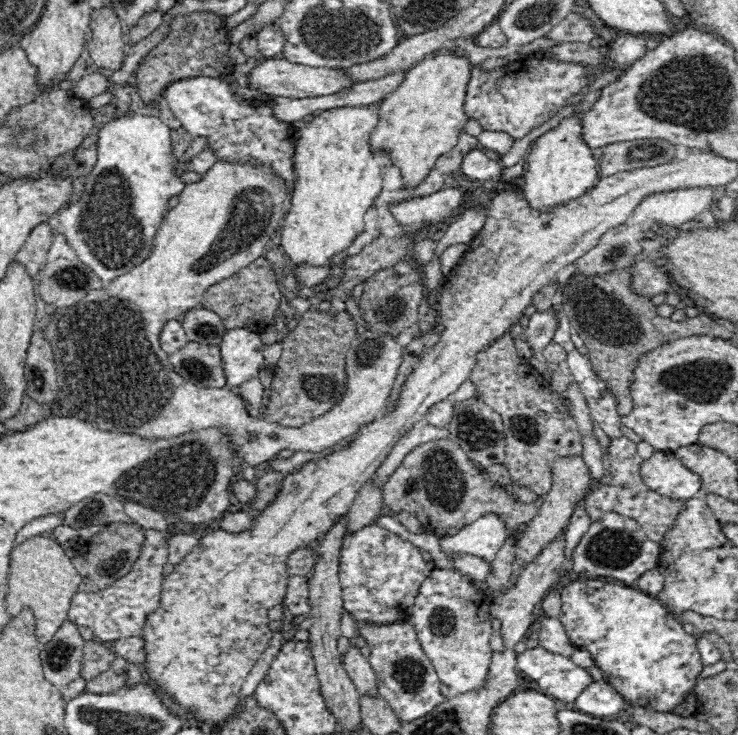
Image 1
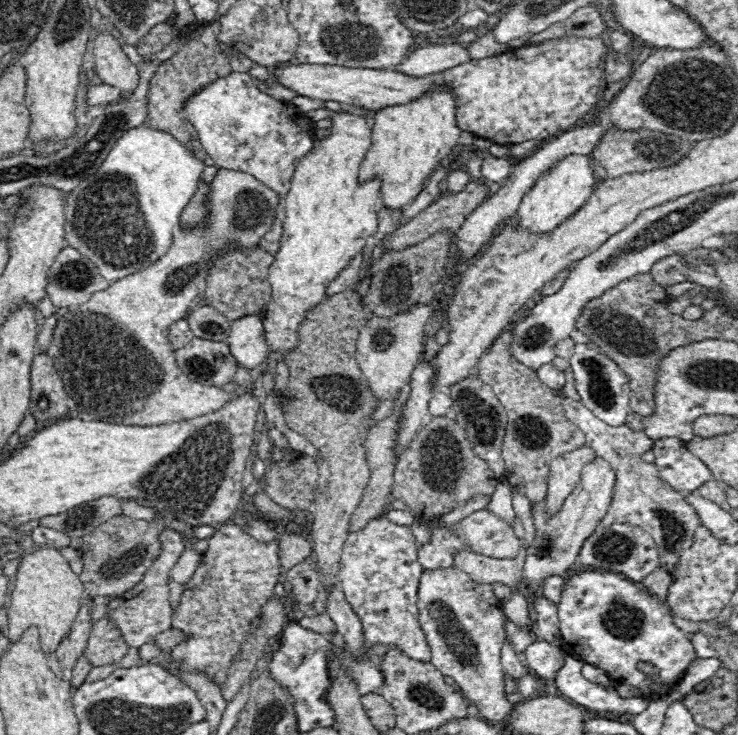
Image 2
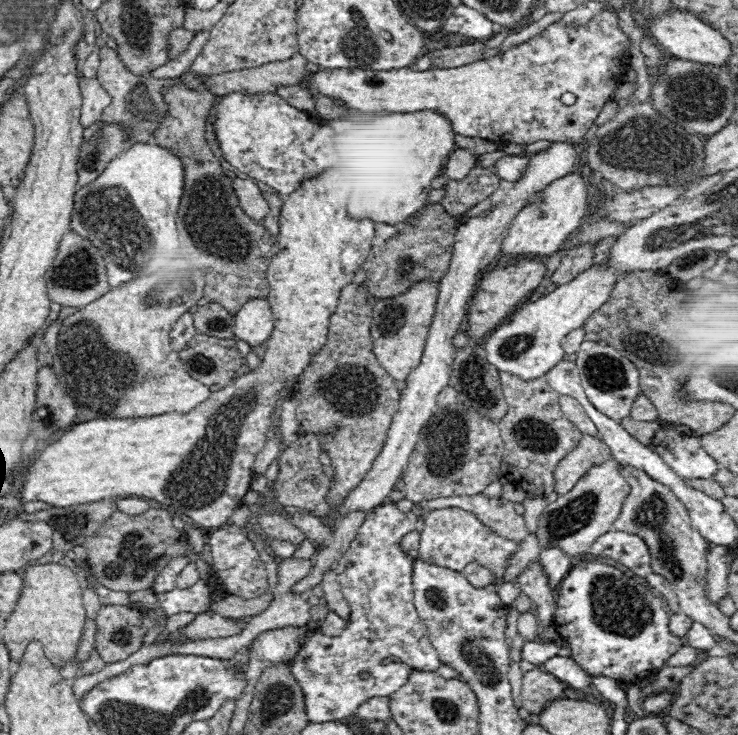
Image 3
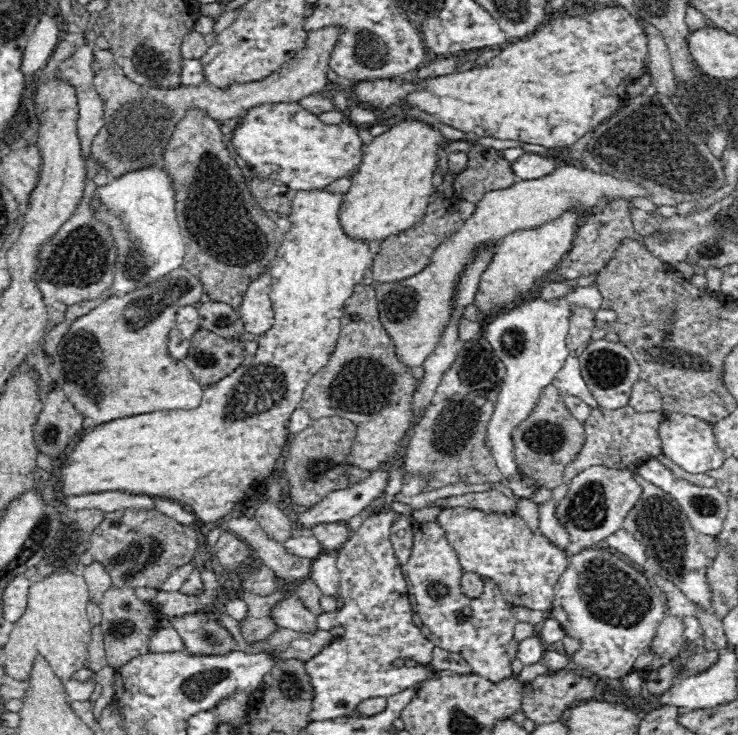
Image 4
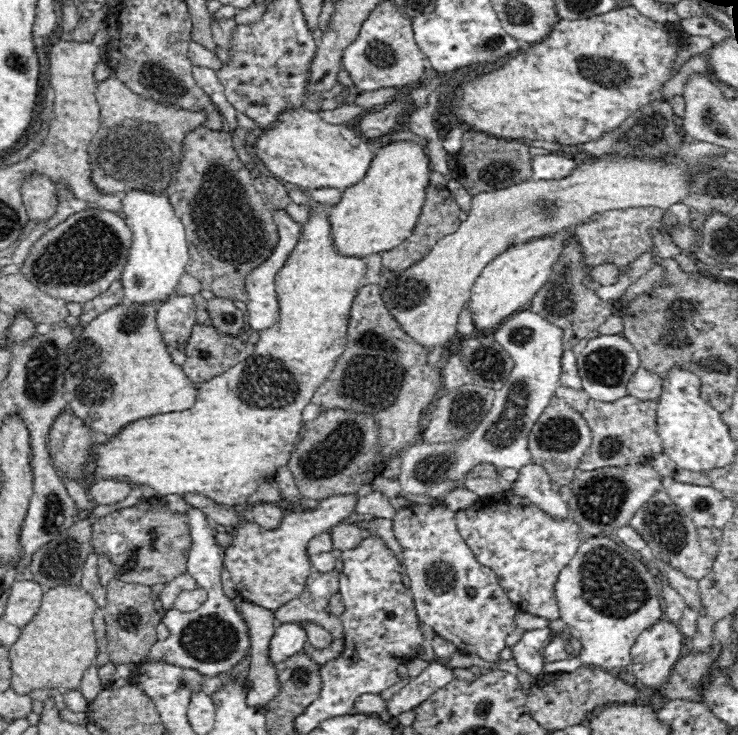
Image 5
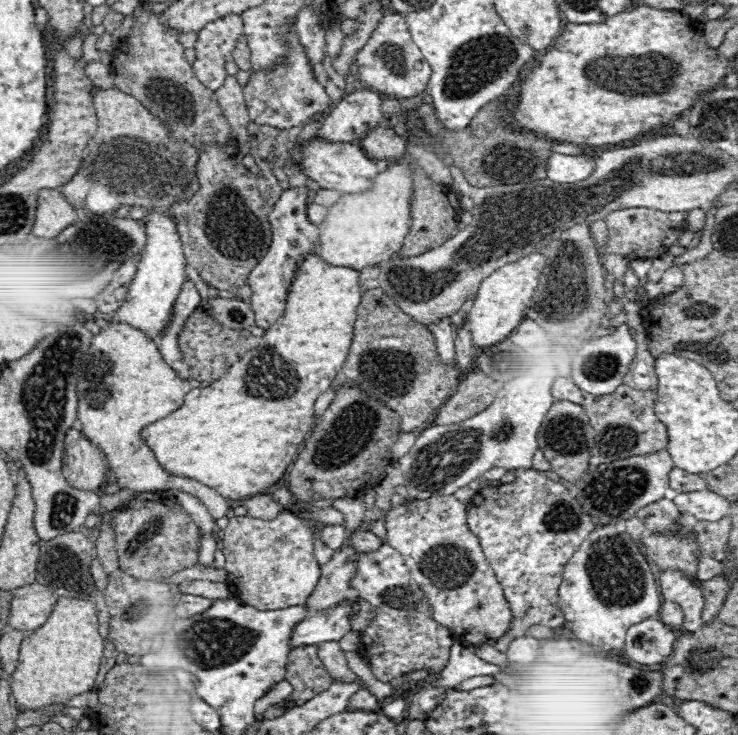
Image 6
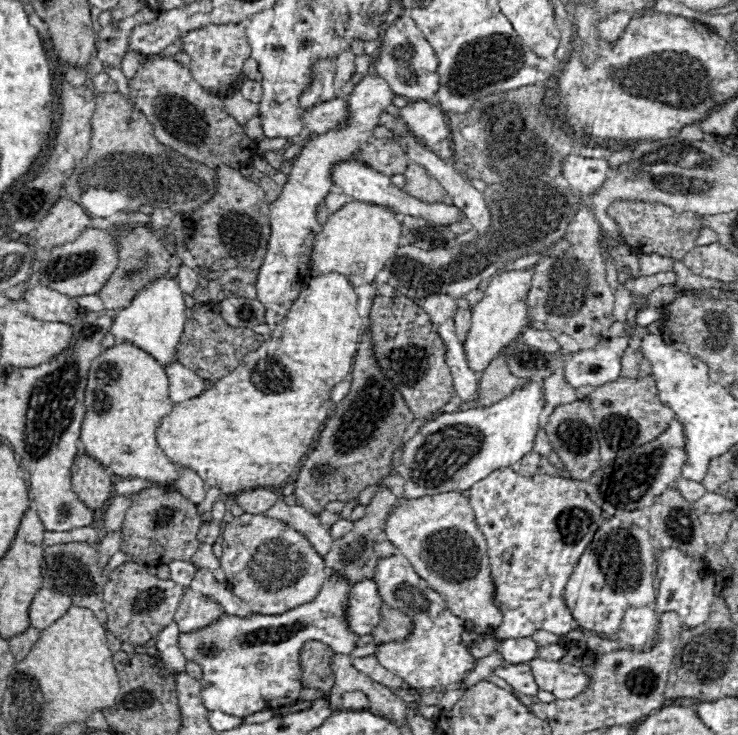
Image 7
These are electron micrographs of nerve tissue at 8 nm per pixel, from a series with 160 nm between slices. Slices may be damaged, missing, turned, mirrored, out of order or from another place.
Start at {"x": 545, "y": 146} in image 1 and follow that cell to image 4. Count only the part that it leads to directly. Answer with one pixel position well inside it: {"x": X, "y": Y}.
{"x": 522, "y": 258}

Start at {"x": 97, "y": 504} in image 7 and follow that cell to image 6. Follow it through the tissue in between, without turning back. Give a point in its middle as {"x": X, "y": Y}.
{"x": 84, "y": 467}

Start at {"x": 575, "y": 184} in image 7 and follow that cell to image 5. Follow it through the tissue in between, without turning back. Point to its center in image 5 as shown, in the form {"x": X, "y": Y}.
{"x": 554, "y": 166}

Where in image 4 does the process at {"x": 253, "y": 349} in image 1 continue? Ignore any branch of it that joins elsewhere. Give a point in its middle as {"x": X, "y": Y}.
{"x": 256, "y": 311}

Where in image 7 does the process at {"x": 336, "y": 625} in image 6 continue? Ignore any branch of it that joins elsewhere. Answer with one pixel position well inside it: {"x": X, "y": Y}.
{"x": 361, "y": 615}

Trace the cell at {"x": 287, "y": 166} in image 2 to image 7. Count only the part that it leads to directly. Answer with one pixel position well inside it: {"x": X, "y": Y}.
{"x": 350, "y": 177}

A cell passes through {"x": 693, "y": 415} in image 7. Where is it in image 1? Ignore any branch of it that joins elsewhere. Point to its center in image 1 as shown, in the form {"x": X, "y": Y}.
{"x": 664, "y": 474}

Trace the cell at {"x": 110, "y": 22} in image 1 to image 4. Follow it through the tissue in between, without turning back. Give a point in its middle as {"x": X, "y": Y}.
{"x": 118, "y": 146}

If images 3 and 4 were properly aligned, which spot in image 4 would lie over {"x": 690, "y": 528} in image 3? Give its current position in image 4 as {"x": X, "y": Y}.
{"x": 690, "y": 528}

